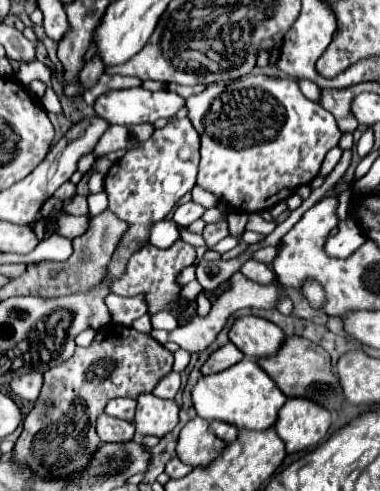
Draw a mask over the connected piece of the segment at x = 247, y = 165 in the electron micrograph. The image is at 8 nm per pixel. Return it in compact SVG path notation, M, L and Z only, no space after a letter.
M247 74L233 82L209 84L205 92L189 98L189 120L201 134L201 164L197 184L213 192L219 200L227 200L233 210L263 212L277 202L289 198L301 184L309 184L325 158L339 144L341 130L333 114L317 102L307 100L297 82L289 78L271 78L265 74Z

